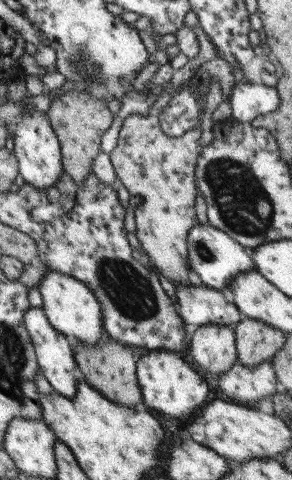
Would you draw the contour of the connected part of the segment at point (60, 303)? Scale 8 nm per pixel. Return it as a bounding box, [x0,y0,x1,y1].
[36,270,110,346]

